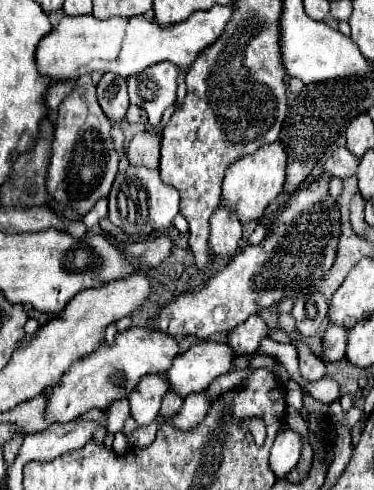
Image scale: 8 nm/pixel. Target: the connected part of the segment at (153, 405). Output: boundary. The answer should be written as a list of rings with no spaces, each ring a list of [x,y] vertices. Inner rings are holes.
[[[154,373],[154,377],[142,377],[142,381],[136,385],[134,393],[130,393],[130,397],[128,397],[130,415],[138,427],[146,427],[146,425],[154,423],[158,409],[160,409],[160,399],[164,393],[168,393],[164,375]]]

